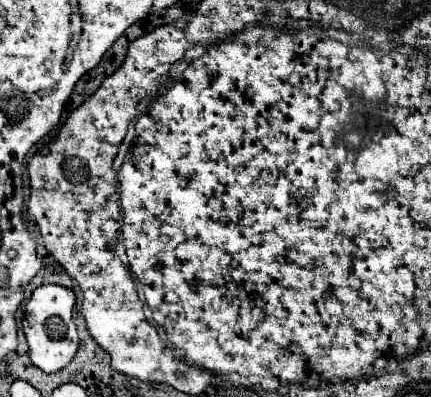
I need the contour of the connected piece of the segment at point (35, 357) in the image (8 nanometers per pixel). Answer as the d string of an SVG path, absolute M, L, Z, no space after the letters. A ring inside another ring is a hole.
M44 284L32 292L32 298L26 304L26 316L22 326L26 342L30 346L30 360L42 372L62 370L66 364L72 362L78 352L78 334L76 324L72 322L74 302L76 298L70 288L64 288L60 284Z

